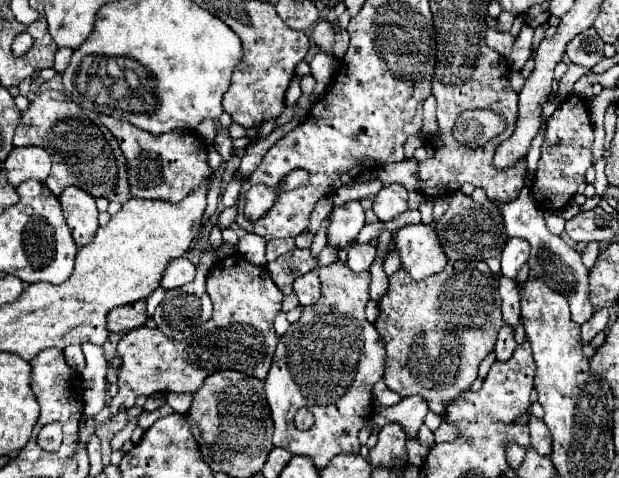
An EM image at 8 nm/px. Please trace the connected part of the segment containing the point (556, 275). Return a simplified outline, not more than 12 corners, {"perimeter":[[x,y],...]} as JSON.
{"perimeter":[[528,187],[492,201],[508,237],[532,247],[530,269],[566,297],[572,319],[594,313],[582,255],[546,229]]}

